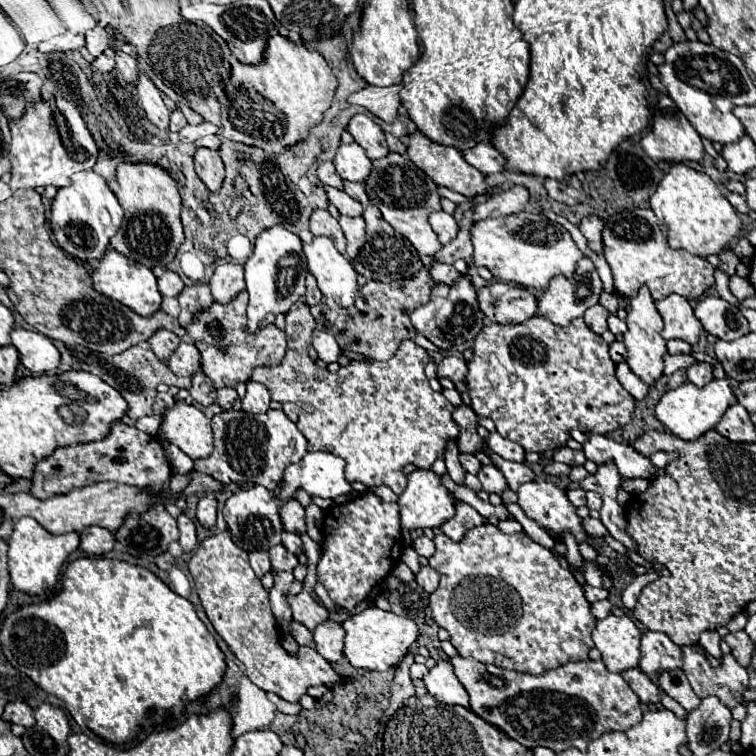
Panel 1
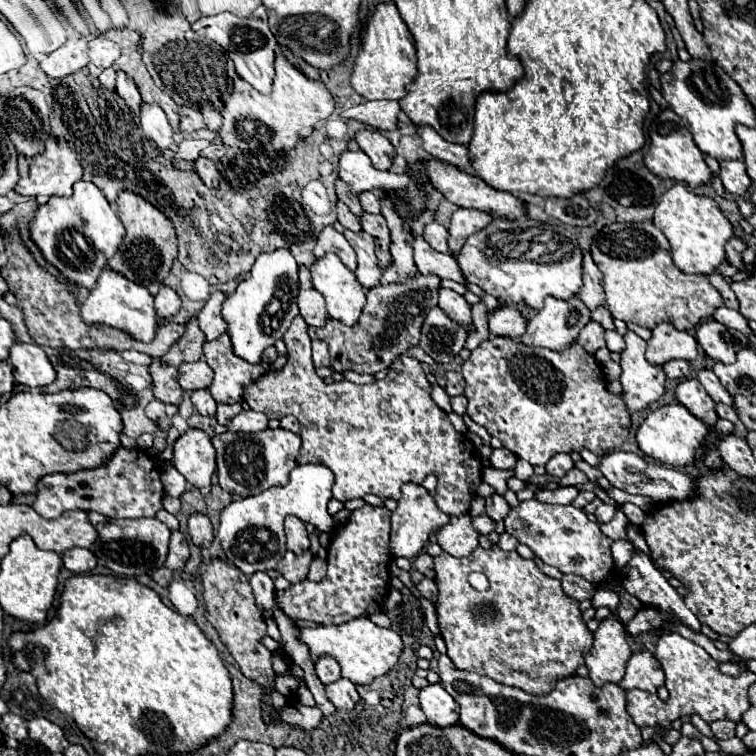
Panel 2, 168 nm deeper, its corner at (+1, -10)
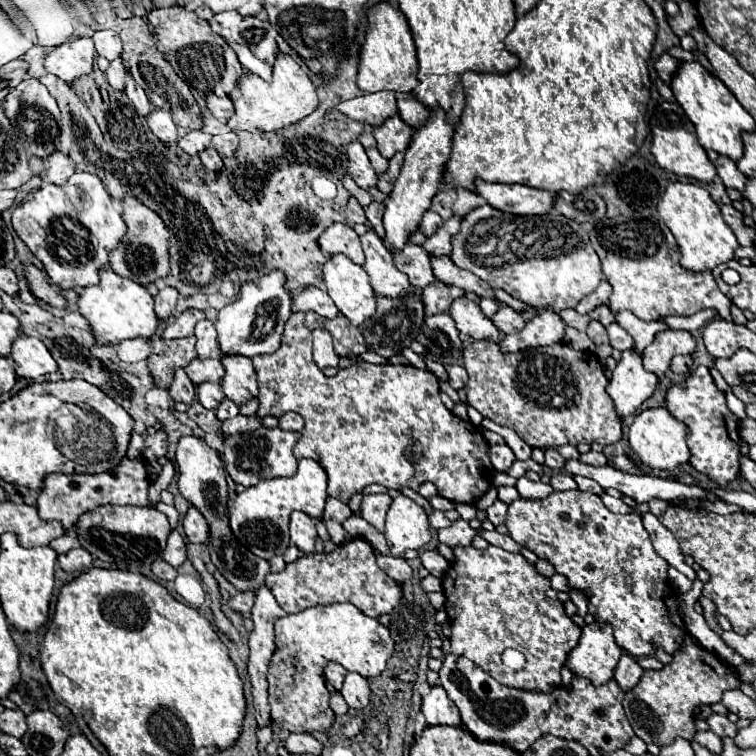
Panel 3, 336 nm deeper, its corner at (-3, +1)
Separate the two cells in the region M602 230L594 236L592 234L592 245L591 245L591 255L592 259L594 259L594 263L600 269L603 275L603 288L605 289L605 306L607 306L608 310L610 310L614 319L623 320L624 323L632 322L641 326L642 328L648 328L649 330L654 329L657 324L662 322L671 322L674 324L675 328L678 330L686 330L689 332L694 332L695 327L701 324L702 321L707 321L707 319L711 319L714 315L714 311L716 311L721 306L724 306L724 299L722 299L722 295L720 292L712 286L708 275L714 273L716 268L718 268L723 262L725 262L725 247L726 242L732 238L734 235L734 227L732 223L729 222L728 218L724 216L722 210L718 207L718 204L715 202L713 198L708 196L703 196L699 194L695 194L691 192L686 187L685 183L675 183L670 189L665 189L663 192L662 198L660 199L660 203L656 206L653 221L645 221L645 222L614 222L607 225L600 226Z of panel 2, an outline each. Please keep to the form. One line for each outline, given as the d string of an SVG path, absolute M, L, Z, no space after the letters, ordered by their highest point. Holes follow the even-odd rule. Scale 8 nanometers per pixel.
M685 183L665 189L653 214L653 223L671 246L674 264L686 274L710 275L725 262L726 242L734 235L734 227L713 198L691 192Z
M645 221L645 222L627 222L627 223L621 223L621 222L614 222L607 225L600 226L602 230L594 236L592 234L592 245L591 245L591 255L592 259L594 259L594 263L598 268L600 269L600 272L602 272L603 275L603 288L605 289L605 306L607 306L608 310L610 310L612 316L614 319L623 320L624 323L632 322L634 324L637 324L638 326L641 326L642 328L648 328L649 330L654 329L657 324L660 324L662 322L671 322L671 324L674 324L675 328L678 328L678 330L686 330L689 332L694 332L695 327L697 325L701 324L702 321L707 321L707 319L711 319L714 315L714 311L716 311L721 306L724 306L724 299L722 299L722 295L720 295L720 292L712 286L708 275L702 275L702 274L686 274L686 272L683 272L678 268L672 259L671 255L671 246L668 243L668 240L656 226L654 226L653 221Z

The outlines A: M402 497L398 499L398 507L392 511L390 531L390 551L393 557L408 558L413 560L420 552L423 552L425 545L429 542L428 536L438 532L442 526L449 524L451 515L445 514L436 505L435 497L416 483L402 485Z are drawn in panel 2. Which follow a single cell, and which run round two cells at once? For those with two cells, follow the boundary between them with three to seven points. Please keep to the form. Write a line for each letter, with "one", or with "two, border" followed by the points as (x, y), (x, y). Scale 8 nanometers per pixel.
A: one

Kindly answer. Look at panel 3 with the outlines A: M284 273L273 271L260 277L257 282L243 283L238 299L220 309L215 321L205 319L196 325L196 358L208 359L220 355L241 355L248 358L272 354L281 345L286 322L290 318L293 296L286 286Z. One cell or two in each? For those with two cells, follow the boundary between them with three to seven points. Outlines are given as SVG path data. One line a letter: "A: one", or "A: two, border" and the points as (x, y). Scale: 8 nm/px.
A: two, border (213, 321), (217, 338), (220, 354)

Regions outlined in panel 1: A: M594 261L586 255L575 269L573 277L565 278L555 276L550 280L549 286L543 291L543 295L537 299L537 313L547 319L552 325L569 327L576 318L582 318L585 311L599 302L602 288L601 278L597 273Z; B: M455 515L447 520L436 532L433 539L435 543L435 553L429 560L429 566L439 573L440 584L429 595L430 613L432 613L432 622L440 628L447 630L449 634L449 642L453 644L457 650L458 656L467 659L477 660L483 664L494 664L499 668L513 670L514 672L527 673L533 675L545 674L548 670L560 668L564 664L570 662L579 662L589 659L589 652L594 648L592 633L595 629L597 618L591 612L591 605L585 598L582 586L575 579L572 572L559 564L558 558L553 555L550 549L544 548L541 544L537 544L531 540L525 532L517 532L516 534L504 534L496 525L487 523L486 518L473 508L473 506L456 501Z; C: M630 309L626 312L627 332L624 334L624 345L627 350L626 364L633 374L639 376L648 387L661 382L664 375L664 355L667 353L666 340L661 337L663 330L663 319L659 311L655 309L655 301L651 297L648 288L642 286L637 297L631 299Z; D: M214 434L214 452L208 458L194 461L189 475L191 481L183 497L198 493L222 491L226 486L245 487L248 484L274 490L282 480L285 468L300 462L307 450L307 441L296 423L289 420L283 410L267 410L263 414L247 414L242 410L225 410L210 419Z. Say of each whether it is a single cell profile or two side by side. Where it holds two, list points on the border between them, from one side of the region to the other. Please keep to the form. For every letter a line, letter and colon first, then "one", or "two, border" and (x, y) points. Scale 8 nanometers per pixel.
A: one
B: two, border (486, 522), (471, 527), (459, 541), (453, 541), (444, 533), (437, 531)
C: one
D: two, border (194, 469), (206, 473), (226, 485)

